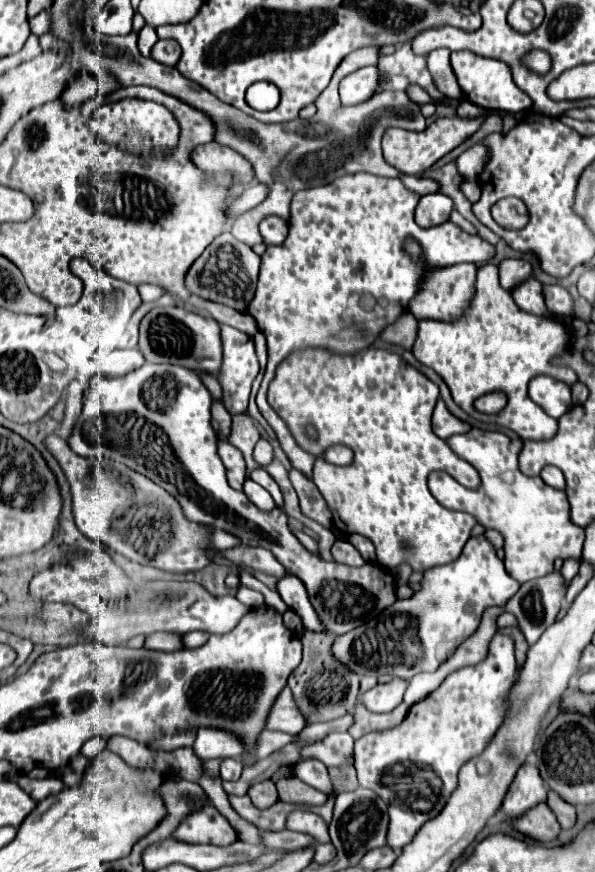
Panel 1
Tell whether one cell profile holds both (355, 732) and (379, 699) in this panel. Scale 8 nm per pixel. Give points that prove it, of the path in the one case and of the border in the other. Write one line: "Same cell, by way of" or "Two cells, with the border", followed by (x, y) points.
Two cells, with the border (360, 700), (366, 705), (366, 708), (368, 708), (368, 710), (377, 713), (391, 712), (392, 710), (394, 710), (394, 708), (397, 708), (403, 701)

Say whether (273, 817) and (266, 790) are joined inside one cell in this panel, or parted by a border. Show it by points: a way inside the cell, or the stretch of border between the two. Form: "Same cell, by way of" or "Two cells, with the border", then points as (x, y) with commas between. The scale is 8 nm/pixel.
Two cells, with the border (247, 795), (250, 797), (251, 803), (254, 804), (254, 806), (256, 806), (256, 808), (259, 808), (260, 810), (271, 808), (275, 803), (279, 802)

